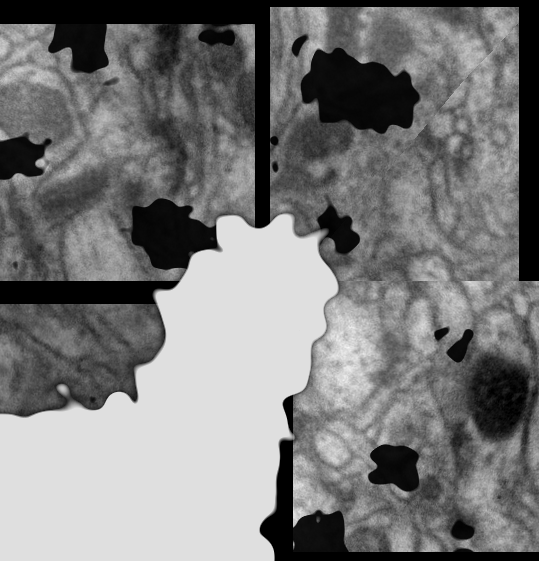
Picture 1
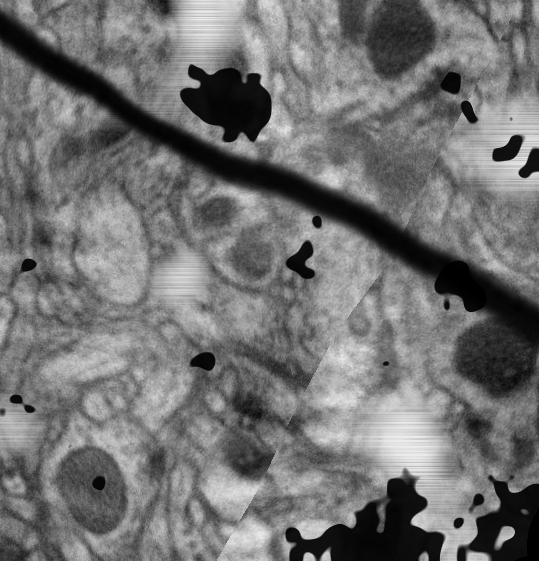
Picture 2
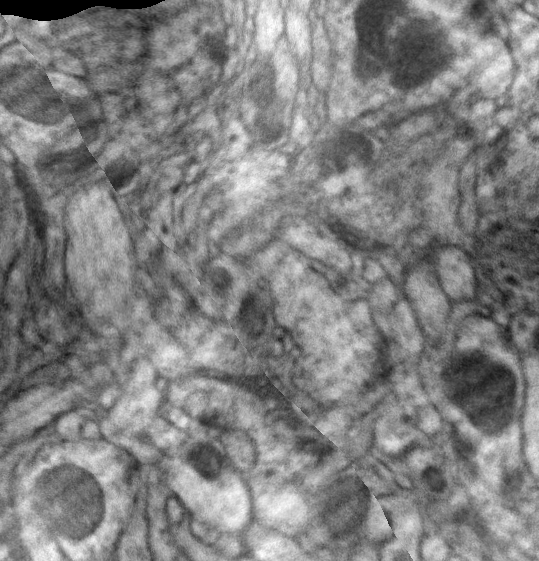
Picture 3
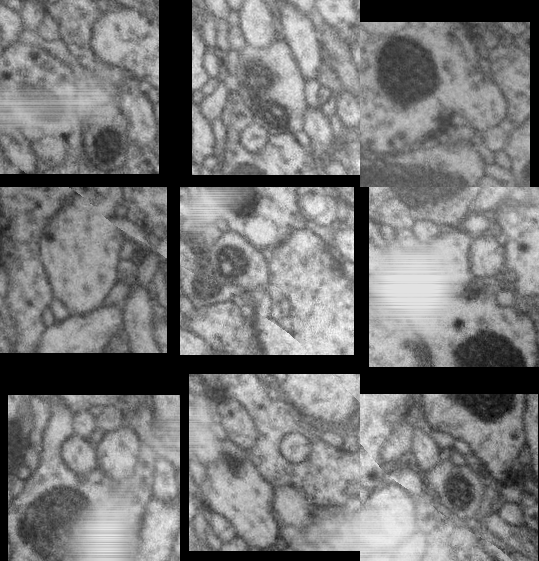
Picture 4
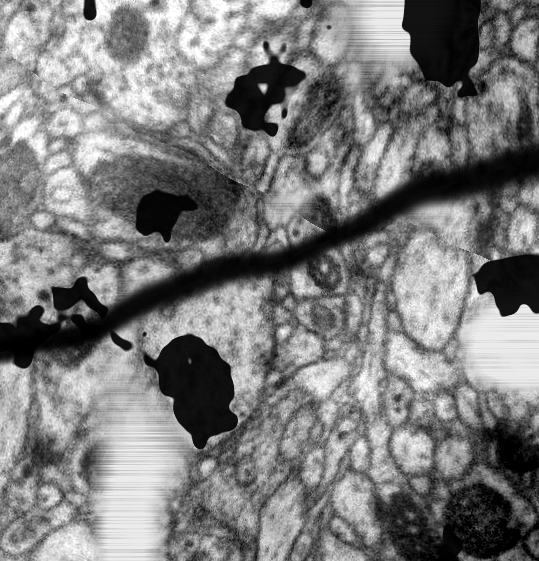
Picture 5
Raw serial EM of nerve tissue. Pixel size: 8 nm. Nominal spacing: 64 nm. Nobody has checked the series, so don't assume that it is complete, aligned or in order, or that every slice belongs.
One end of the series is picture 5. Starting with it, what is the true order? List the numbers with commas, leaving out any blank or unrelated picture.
5, 4, 2, 3, 1

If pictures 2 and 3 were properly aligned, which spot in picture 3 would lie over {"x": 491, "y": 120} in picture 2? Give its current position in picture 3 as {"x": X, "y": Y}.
{"x": 526, "y": 90}

